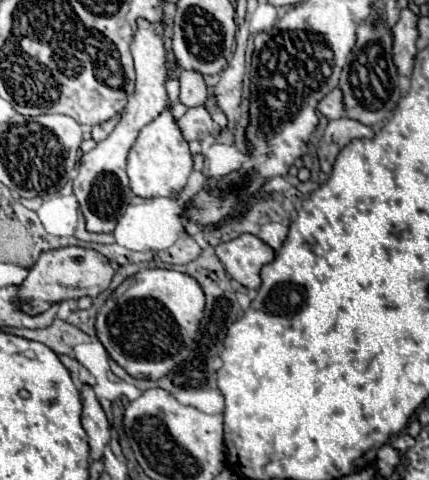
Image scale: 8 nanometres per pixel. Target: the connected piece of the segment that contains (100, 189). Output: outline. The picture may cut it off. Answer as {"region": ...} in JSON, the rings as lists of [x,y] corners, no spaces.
{"region":[[[148,20],[138,22],[138,30],[132,40],[132,56],[136,66],[136,88],[132,94],[128,94],[128,104],[124,108],[124,116],[114,128],[114,132],[96,144],[94,150],[82,154],[78,164],[78,174],[74,178],[72,190],[78,198],[80,210],[86,218],[86,230],[88,232],[104,232],[110,234],[116,228],[118,216],[122,214],[122,208],[126,208],[132,200],[132,190],[126,176],[126,158],[128,152],[138,138],[138,132],[150,124],[164,108],[168,108],[168,96],[166,96],[166,52],[162,42],[162,24],[150,24]]]}

